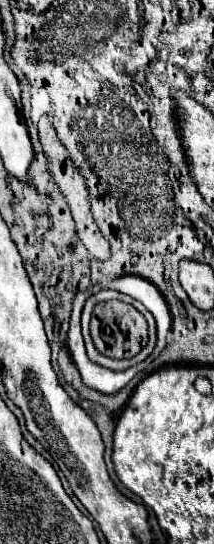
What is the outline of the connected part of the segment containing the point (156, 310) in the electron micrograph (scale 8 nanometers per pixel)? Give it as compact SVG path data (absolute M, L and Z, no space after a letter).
M125 275L125 277L109 283L107 289L127 293L133 299L141 301L151 311L151 315L155 317L157 323L171 323L171 313L167 313L167 303L165 303L161 291L147 279L141 279L135 275Z

